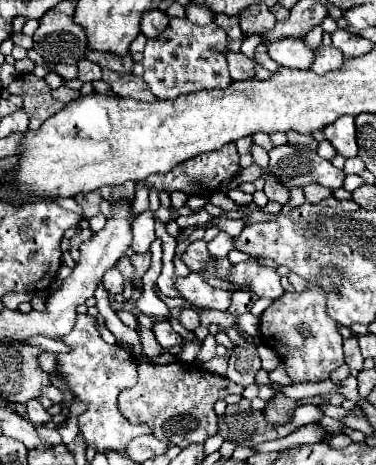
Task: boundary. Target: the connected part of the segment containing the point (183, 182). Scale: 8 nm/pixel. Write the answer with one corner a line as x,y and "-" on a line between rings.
231,142
219,152
205,152
203,156
195,156
195,160
187,160
187,164
179,164
179,168
173,168
171,172
149,176
145,184
155,186
157,190
165,188
169,192
181,190
185,194
209,196
219,190
221,182
229,180
237,170
239,152
235,142

